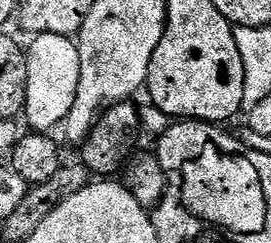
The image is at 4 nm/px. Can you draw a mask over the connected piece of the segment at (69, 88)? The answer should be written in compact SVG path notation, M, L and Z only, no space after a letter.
M46 33L37 35L31 40L32 44L27 44L26 54L28 56L28 84L26 85L26 105L24 106L23 118L28 119L28 123L33 132L52 133L63 124L64 119L74 109L74 97L78 93L78 77L82 73L82 65L78 57L76 39L59 35L58 33Z

